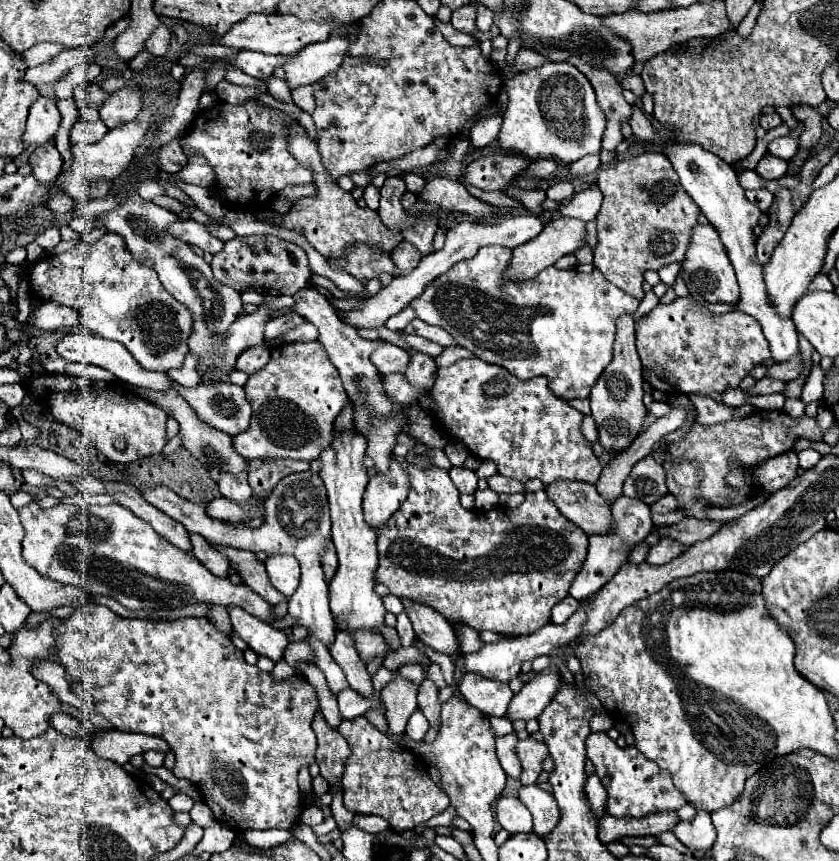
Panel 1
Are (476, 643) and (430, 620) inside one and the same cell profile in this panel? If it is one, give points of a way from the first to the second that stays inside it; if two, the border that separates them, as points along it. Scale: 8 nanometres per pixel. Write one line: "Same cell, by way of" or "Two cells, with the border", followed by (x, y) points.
Two cells, with the border (452, 623), (453, 628), (458, 633), (459, 636), (461, 654)

